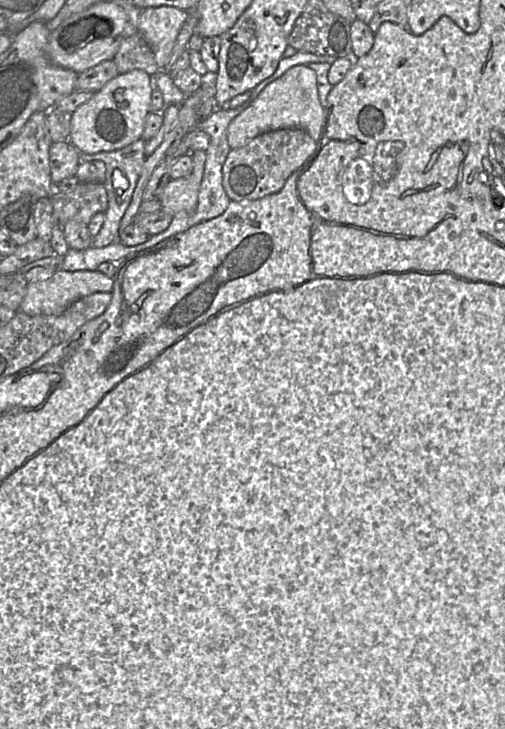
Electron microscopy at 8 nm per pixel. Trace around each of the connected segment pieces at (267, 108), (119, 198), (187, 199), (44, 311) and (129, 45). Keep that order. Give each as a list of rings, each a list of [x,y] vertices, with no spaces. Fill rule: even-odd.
[[[299,64],[266,86],[252,104],[231,121],[227,134],[228,144],[231,149],[238,149],[260,134],[279,129],[301,129],[318,142],[325,123],[326,109],[319,100],[317,75],[308,66]]]
[[[140,138],[130,145],[108,152],[99,152],[95,154],[80,153],[79,162],[89,162],[94,160],[100,160],[106,165],[105,179],[109,179],[113,187],[113,192],[110,193],[110,199],[108,199],[108,207],[104,211],[105,219],[99,232],[92,237],[91,246],[95,248],[105,247],[108,244],[118,240],[120,233],[120,221],[129,206],[134,189],[142,171],[144,160],[146,158],[144,153],[145,141]]]
[[[202,150],[189,153],[193,160],[191,172],[183,178],[169,179],[159,198],[162,209],[173,216],[180,212],[193,214],[197,208],[206,154]]]
[[[59,269],[48,279],[27,284],[19,310],[31,316],[58,315],[64,312],[76,300],[84,296],[96,292],[111,292],[113,283],[112,277],[97,270],[66,271]]]
[[[139,32],[121,42],[113,61],[119,74],[132,70],[142,70],[149,75],[160,72],[152,49]]]

